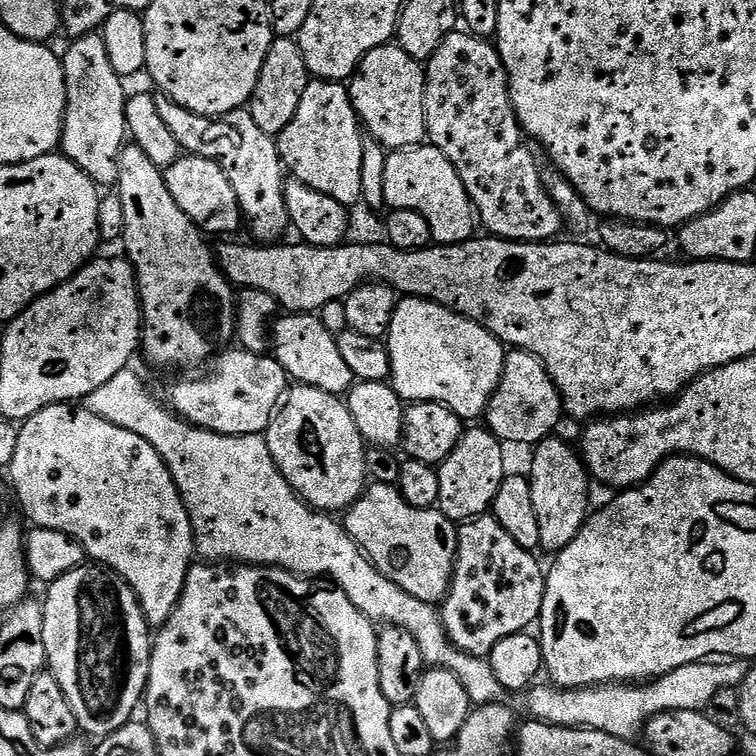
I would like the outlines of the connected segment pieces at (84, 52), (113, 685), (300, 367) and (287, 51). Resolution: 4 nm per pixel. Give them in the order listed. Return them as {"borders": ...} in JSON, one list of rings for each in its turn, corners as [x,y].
{"borders":[[[[103,35],[78,36],[71,43],[72,45],[62,52],[68,108],[64,111],[64,129],[60,135],[59,151],[67,160],[79,166],[97,186],[115,185],[120,179],[120,151],[125,148],[128,136],[128,123],[124,113],[125,81],[114,70],[114,66],[110,66]]],[[[81,566],[62,574],[54,583],[47,585],[48,597],[43,597],[44,621],[42,635],[46,641],[47,667],[58,678],[58,686],[74,710],[79,731],[89,732],[95,738],[114,734],[133,719],[136,707],[141,707],[148,690],[150,662],[152,661],[153,637],[132,587],[115,572],[103,566]]],[[[281,315],[272,329],[272,344],[274,358],[287,370],[293,381],[339,397],[343,397],[352,388],[354,377],[350,366],[346,366],[346,361],[338,351],[336,336],[330,330],[326,330],[319,315]]],[[[290,36],[273,39],[262,62],[262,74],[258,74],[258,86],[254,86],[252,99],[246,105],[246,111],[254,118],[254,126],[258,126],[262,134],[278,138],[282,130],[294,122],[294,114],[298,114],[298,106],[302,102],[302,94],[306,94],[309,79],[306,58],[302,58],[299,43]]]]}

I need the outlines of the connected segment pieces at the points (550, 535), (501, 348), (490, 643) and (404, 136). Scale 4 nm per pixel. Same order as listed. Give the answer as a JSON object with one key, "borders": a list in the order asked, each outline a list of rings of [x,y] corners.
{"borders":[[[[553,434],[541,444],[535,445],[532,456],[532,472],[530,479],[532,481],[532,493],[534,494],[534,514],[538,517],[538,538],[540,539],[540,548],[548,551],[549,554],[561,552],[582,530],[582,526],[588,520],[590,507],[588,508],[588,484],[590,477],[588,467],[584,465],[584,458],[575,447],[572,448],[564,440],[559,440],[559,435]]],[[[404,296],[394,310],[394,322],[390,322],[386,343],[392,367],[390,383],[401,400],[445,404],[465,422],[472,422],[475,416],[476,419],[483,417],[494,390],[498,390],[506,355],[505,345],[494,334],[490,334],[490,330],[470,318],[459,316],[457,312],[451,312],[449,308],[443,308],[433,300]]],[[[491,514],[461,523],[456,537],[456,569],[439,614],[456,647],[471,656],[487,658],[502,638],[529,631],[539,621],[546,572],[532,557],[535,555],[518,546]]],[[[395,43],[370,50],[350,81],[350,91],[361,125],[385,149],[414,148],[425,139],[424,68],[406,50]]]]}

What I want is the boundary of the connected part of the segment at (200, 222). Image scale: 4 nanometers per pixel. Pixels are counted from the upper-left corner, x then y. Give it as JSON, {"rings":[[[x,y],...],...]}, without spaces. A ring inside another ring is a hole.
{"rings":[[[182,154],[172,165],[163,169],[163,173],[166,190],[170,190],[170,198],[178,202],[180,209],[195,222],[201,232],[224,236],[227,232],[236,232],[242,228],[238,194],[234,194],[230,178],[222,174],[222,166],[201,156]]]}

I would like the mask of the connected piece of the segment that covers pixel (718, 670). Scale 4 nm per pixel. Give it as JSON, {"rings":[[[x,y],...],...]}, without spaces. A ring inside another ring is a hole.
{"rings":[[[728,658],[723,662],[687,664],[659,680],[635,684],[601,684],[594,688],[557,688],[536,686],[527,693],[528,708],[535,719],[563,728],[593,728],[632,740],[643,733],[645,724],[660,712],[701,711],[710,698],[727,688],[739,689],[748,677],[749,661]]]}

